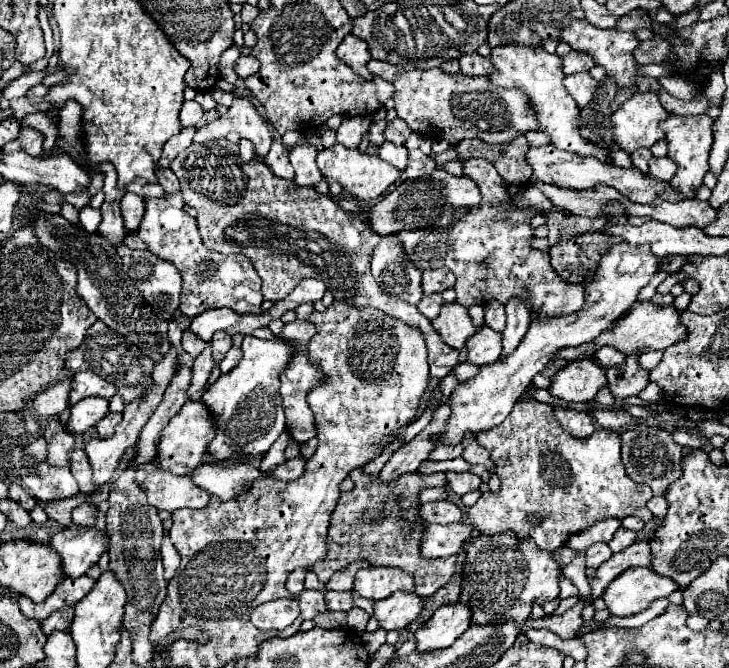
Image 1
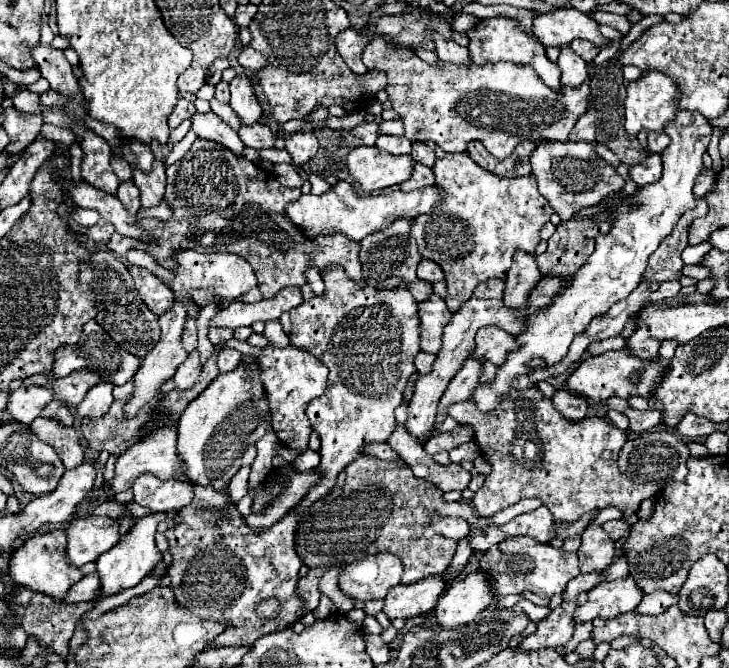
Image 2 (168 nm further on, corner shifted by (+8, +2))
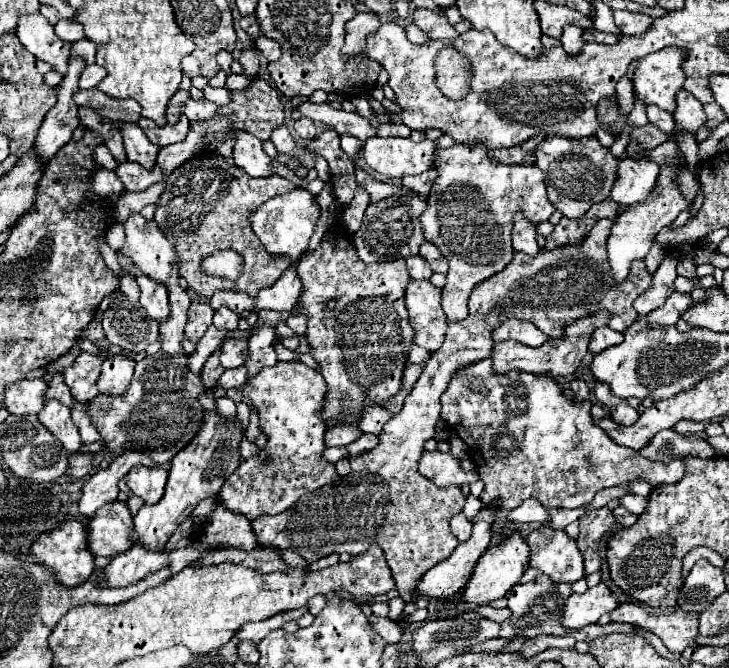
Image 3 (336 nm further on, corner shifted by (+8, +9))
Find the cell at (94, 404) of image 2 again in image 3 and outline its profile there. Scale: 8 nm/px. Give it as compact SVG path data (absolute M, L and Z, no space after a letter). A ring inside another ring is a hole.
M120 354L106 358L102 364L102 374L98 378L98 390L102 394L120 396L122 392L126 392L130 380L132 380L134 366L136 366L134 360L120 356Z

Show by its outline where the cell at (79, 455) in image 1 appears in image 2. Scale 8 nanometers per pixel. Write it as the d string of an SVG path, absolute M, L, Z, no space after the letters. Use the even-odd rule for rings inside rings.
M46 417L34 419L34 423L30 427L38 435L38 439L42 439L44 443L54 447L54 451L60 455L66 469L74 469L82 463L84 451L80 447L80 439L78 439L74 427L66 427L58 421L46 419Z

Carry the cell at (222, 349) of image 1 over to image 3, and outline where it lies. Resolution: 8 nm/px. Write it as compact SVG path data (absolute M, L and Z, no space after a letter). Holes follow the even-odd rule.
M220 306L216 312L214 312L214 322L212 322L216 328L226 328L226 330L236 330L238 326L238 314L234 314L230 308L226 306Z

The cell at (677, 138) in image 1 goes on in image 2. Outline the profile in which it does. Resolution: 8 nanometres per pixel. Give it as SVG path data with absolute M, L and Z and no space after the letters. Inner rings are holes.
M680 109L676 111L674 121L670 121L664 131L672 143L666 147L666 151L662 151L662 177L656 183L638 189L632 195L632 205L620 205L618 211L614 211L610 233L598 235L594 253L574 275L570 287L562 289L562 293L554 297L554 303L550 307L542 309L538 315L534 315L534 319L530 319L526 331L516 337L522 347L510 353L506 363L500 365L496 381L480 383L480 387L476 387L474 399L478 403L478 409L492 411L498 405L498 399L502 399L502 395L506 395L506 391L510 389L510 381L520 373L530 371L526 363L532 357L544 357L546 363L558 363L558 359L566 355L572 339L582 333L594 317L604 315L610 305L614 305L618 299L624 299L634 291L634 287L638 287L648 257L658 249L662 239L672 233L678 219L688 209L696 207L696 195L692 193L692 187L698 173L702 171L702 155L706 153L706 147L710 143L712 127L702 113Z

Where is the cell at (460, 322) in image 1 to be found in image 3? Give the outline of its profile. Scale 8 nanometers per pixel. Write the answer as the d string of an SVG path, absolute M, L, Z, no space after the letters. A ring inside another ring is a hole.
M410 280L406 288L406 308L416 330L414 344L436 352L442 346L448 326L440 306L440 288L432 286L428 280Z

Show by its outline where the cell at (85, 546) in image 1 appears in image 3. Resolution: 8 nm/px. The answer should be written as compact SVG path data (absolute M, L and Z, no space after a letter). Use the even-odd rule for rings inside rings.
M124 502L102 506L88 522L88 548L94 556L116 556L132 548L130 544L132 516Z

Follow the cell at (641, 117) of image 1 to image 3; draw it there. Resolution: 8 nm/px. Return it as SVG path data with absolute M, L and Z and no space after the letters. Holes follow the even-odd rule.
M664 48L642 58L632 78L634 96L646 106L656 104L666 112L674 112L674 98L684 84L684 72L680 66L682 50L678 48Z

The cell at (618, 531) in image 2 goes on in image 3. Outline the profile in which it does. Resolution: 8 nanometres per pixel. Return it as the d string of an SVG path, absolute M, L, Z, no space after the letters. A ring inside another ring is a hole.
M620 506L614 510L614 518L616 518L616 522L618 522L620 526L632 526L632 524L636 522L636 516L630 514L628 510L620 508Z

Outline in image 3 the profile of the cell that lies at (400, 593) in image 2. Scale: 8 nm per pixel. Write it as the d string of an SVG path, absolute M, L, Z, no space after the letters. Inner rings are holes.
M490 506L490 508L482 508L478 512L478 516L474 518L474 530L472 530L472 536L466 540L466 542L460 542L456 546L456 550L446 558L442 560L442 564L436 564L434 568L430 568L430 572L426 572L426 576L422 576L422 584L418 584L418 596L428 596L428 598L436 598L436 600L446 600L450 598L452 594L456 594L458 590L462 590L462 586L468 582L470 574L472 574L472 568L474 564L478 562L478 558L484 554L490 538L492 538L492 532L490 532L490 526L494 522L494 512L496 512L496 506Z

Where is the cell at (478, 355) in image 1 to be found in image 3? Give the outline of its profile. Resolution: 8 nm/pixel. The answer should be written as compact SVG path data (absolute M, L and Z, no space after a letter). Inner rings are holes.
M506 320L498 328L494 328L494 342L516 340L526 346L540 346L548 340L544 332L540 332L532 322L526 320Z

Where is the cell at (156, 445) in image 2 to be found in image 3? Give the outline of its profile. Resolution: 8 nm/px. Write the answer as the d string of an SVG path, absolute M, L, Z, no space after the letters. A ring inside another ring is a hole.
M126 450L124 454L116 456L106 470L100 470L94 476L90 476L90 480L82 488L82 498L78 502L80 512L90 518L100 506L114 502L118 496L118 482L130 472L130 468L138 464L154 466L150 456L146 456L144 452Z

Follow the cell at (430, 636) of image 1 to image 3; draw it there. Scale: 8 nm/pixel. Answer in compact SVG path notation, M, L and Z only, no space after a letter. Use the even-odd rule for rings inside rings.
M512 532L508 538L492 544L480 556L470 580L462 588L462 600L466 604L478 608L478 606L486 606L498 598L504 598L508 594L508 590L520 580L522 572L526 570L526 562L528 562L528 544L524 542L524 538L518 532Z

